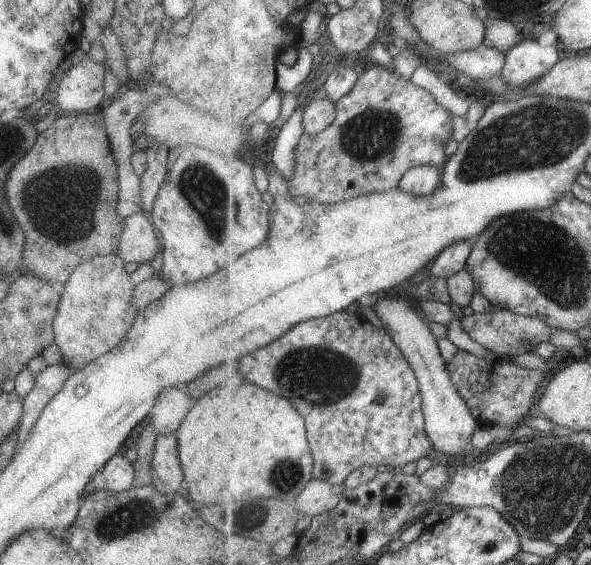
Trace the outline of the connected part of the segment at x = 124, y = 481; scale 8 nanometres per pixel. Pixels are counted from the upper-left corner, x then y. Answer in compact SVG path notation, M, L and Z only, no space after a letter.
M113 454L100 469L99 478L104 489L119 493L132 487L134 467L123 455Z

